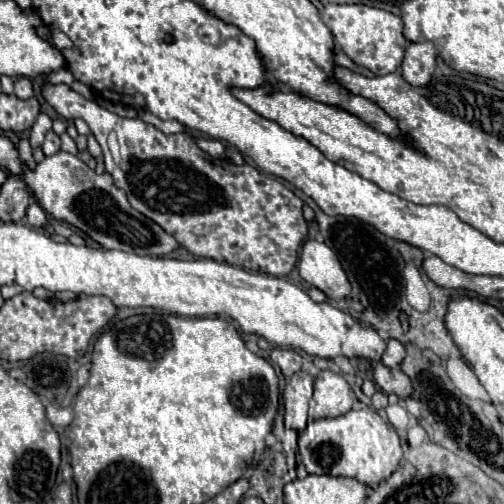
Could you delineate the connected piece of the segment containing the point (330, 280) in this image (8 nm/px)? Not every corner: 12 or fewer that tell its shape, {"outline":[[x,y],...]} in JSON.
{"outline":[[304,242],[302,280],[332,300],[350,294],[340,260],[324,242]]}

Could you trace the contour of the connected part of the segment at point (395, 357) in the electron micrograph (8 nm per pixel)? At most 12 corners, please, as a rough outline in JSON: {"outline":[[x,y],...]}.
{"outline":[[388,340],[382,364],[394,368],[404,358],[404,346]]}

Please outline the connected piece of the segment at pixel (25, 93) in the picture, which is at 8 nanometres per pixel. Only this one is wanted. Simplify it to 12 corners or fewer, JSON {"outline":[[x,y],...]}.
{"outline":[[30,78],[14,82],[14,94],[22,100],[34,94]]}

